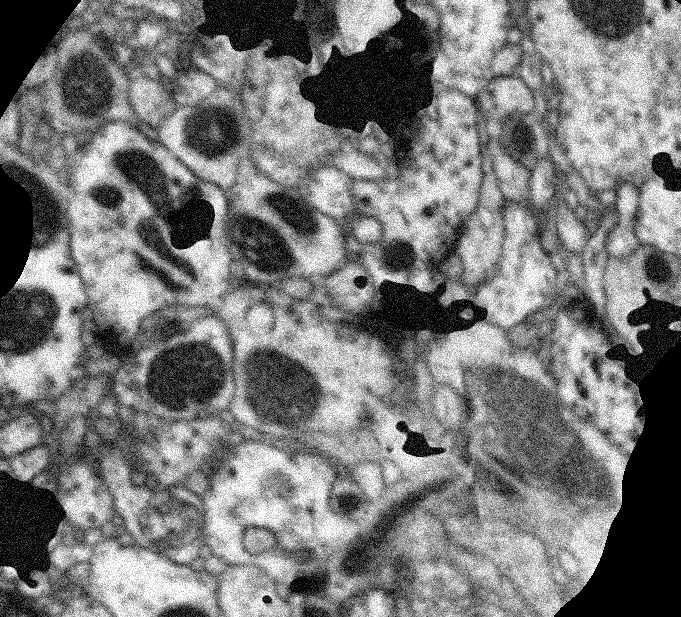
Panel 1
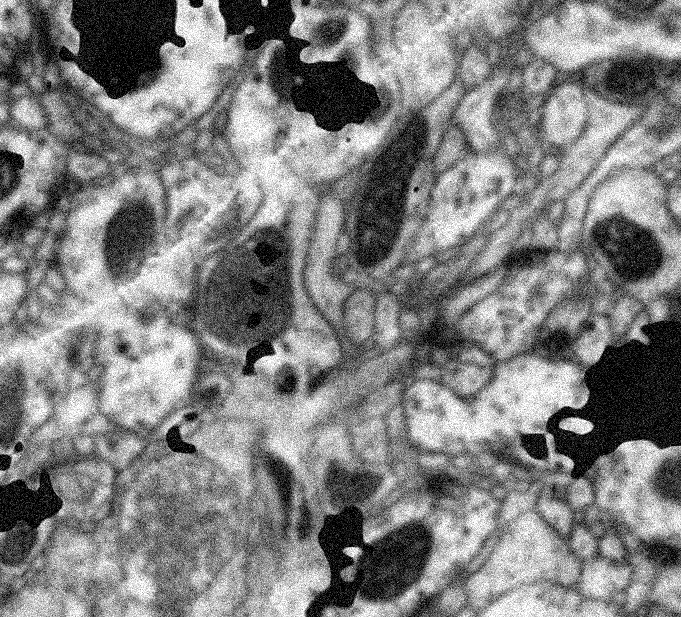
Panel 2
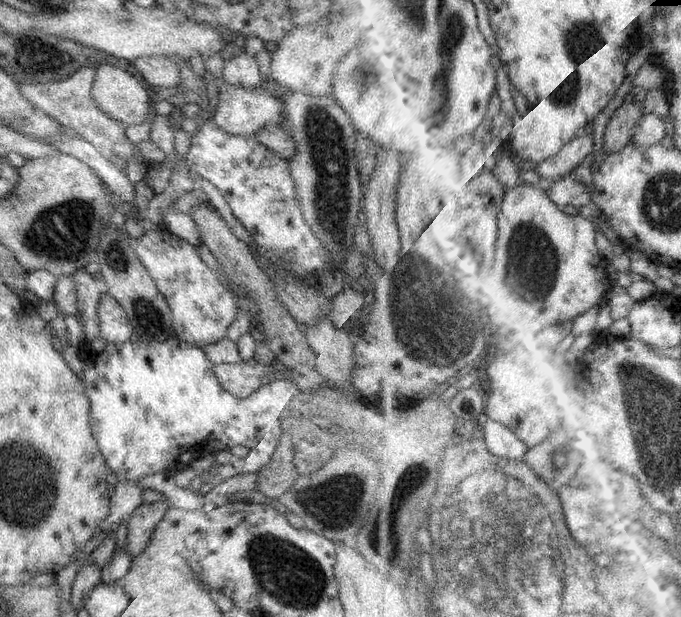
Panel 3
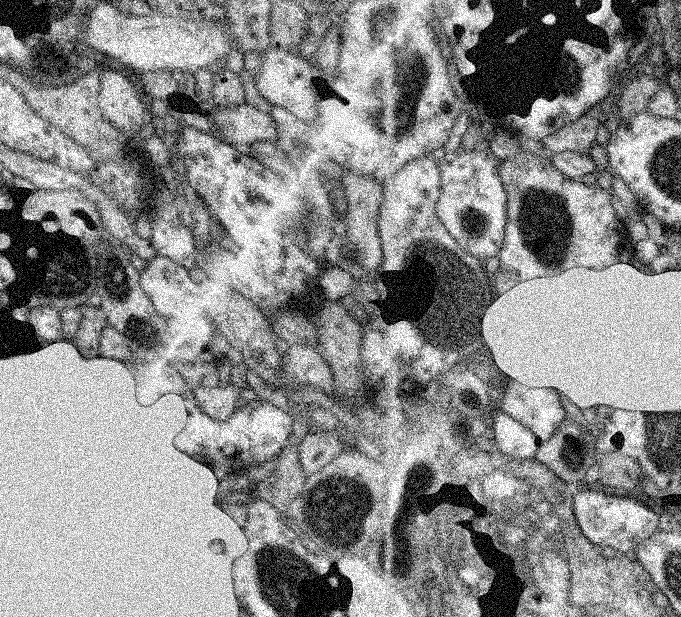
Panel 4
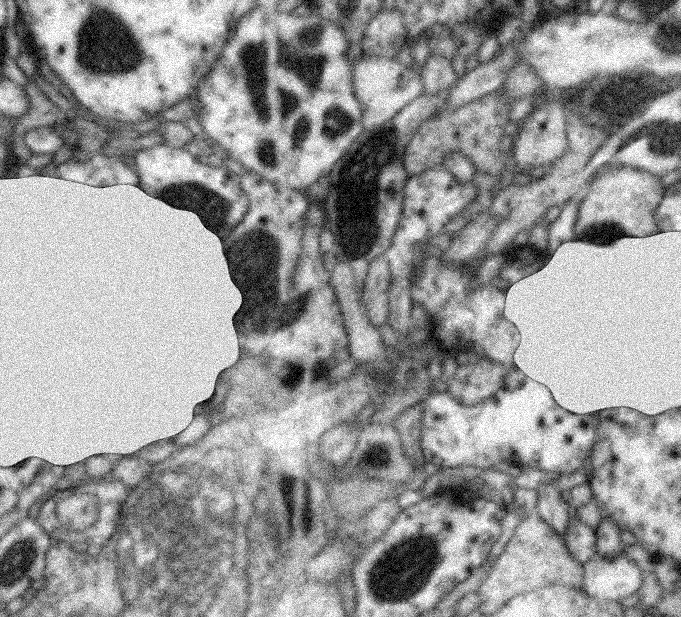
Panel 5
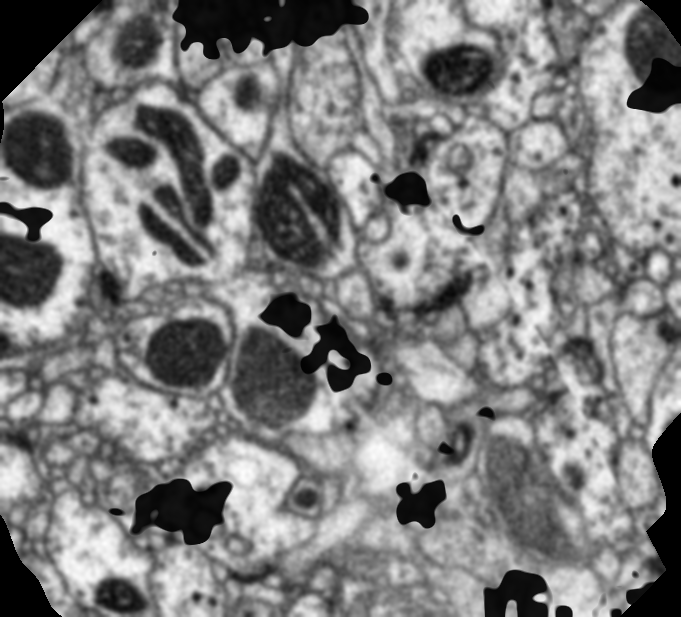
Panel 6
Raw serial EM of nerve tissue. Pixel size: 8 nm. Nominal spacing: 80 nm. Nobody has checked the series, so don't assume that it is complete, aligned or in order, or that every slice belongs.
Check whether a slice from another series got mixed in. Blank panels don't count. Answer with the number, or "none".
none

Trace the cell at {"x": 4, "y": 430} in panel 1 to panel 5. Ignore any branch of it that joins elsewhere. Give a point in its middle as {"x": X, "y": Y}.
{"x": 8, "y": 99}

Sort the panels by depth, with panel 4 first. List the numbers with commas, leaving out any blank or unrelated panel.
4, 3, 2, 5, 6, 1

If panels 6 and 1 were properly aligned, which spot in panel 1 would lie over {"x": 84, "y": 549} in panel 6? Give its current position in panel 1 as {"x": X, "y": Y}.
{"x": 135, "y": 589}

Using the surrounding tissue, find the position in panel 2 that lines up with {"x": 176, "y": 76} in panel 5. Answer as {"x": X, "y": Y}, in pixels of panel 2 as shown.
{"x": 205, "y": 86}

